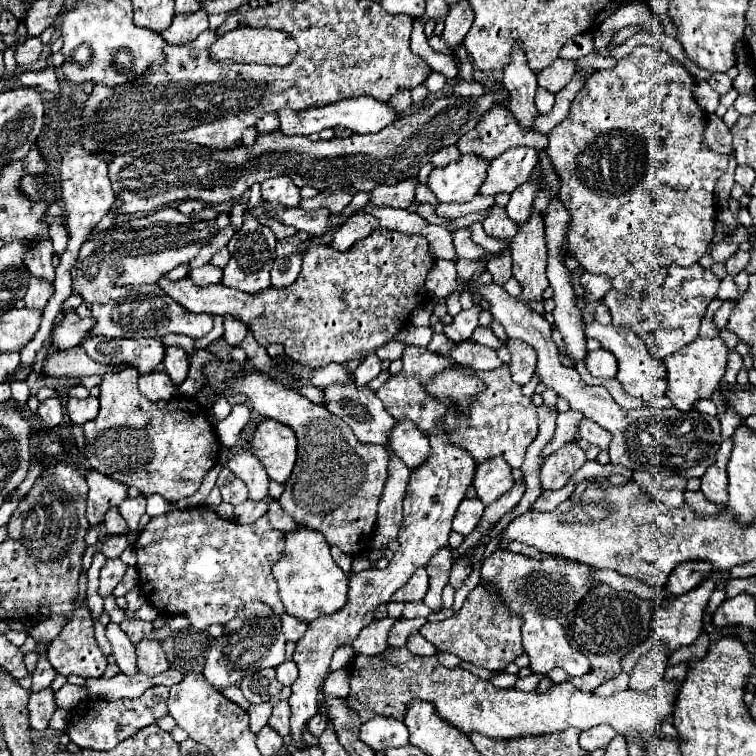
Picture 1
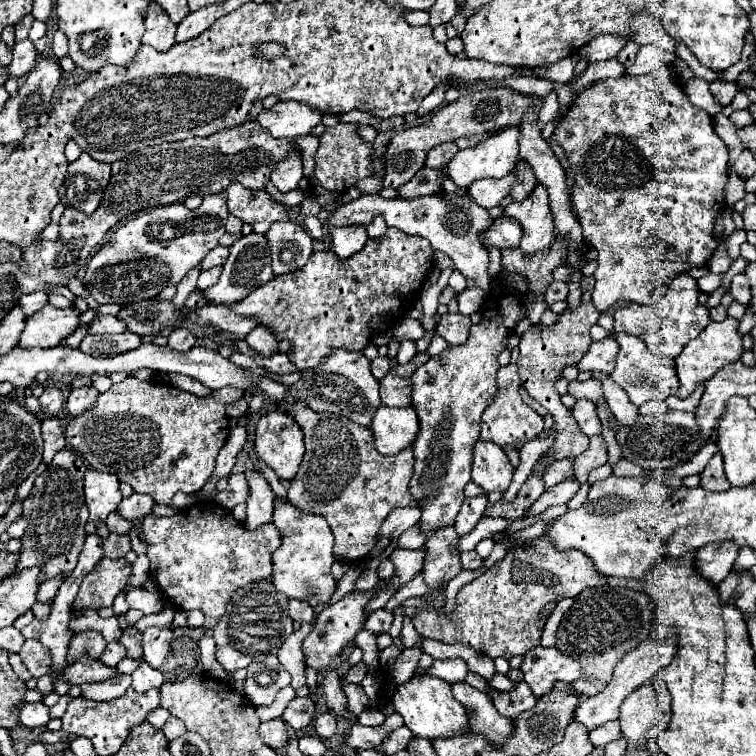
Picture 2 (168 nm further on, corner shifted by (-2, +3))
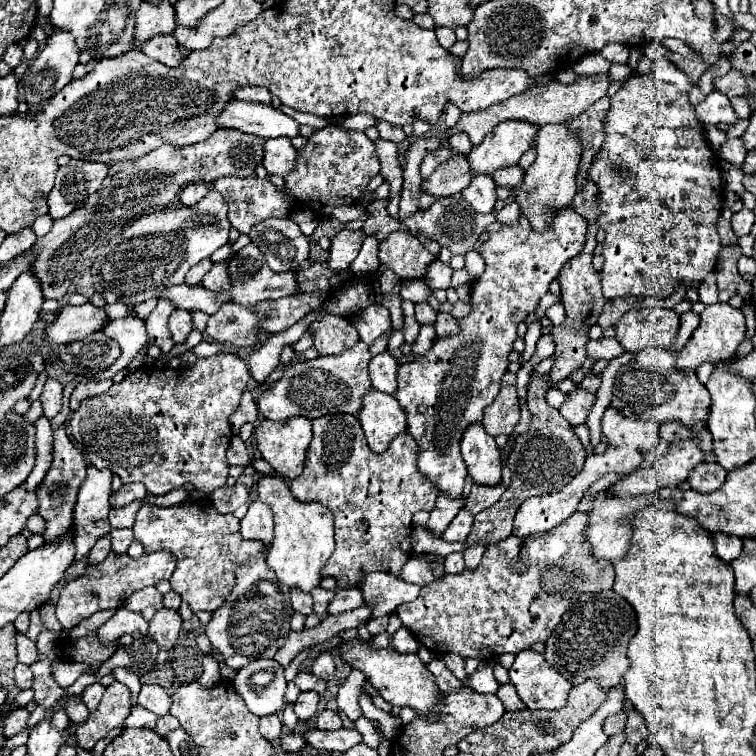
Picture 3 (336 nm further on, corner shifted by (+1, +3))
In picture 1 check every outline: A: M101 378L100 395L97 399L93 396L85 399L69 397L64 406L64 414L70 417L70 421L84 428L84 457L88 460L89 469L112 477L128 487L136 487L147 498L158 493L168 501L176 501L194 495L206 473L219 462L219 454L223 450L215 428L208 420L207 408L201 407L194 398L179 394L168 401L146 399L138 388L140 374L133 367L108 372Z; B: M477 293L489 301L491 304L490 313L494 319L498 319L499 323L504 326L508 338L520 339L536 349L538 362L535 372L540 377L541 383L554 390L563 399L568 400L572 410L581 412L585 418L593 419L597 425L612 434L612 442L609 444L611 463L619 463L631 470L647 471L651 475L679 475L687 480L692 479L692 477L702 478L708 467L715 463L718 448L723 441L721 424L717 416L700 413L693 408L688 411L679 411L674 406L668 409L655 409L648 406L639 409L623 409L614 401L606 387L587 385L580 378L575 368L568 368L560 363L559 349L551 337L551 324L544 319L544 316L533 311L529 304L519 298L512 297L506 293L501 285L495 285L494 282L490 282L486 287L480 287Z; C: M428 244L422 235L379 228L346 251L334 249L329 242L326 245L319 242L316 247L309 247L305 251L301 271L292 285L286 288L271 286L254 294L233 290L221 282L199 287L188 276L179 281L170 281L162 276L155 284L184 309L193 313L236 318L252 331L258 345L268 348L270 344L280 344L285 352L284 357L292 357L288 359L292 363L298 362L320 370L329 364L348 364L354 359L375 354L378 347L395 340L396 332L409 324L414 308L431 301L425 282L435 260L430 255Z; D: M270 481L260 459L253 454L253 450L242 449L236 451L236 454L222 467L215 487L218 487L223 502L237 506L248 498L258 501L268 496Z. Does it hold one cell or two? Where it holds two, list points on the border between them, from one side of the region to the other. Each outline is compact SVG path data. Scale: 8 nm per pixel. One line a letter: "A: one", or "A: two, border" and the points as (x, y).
A: two, border (98, 398), (97, 414), (82, 426)
B: one
C: one
D: two, border (226, 465), (246, 485), (249, 497)

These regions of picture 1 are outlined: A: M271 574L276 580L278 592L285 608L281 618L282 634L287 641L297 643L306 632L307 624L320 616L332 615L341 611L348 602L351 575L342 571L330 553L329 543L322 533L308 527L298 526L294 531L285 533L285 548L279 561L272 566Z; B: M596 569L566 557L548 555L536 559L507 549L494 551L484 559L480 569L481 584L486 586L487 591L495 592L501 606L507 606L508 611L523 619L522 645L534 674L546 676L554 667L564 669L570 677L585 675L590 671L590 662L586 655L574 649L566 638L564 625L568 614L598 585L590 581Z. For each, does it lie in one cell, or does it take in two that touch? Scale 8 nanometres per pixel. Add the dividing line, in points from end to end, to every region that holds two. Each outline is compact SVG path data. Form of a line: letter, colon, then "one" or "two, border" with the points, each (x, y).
A: two, border (285, 614), (291, 614), (307, 623)
B: one

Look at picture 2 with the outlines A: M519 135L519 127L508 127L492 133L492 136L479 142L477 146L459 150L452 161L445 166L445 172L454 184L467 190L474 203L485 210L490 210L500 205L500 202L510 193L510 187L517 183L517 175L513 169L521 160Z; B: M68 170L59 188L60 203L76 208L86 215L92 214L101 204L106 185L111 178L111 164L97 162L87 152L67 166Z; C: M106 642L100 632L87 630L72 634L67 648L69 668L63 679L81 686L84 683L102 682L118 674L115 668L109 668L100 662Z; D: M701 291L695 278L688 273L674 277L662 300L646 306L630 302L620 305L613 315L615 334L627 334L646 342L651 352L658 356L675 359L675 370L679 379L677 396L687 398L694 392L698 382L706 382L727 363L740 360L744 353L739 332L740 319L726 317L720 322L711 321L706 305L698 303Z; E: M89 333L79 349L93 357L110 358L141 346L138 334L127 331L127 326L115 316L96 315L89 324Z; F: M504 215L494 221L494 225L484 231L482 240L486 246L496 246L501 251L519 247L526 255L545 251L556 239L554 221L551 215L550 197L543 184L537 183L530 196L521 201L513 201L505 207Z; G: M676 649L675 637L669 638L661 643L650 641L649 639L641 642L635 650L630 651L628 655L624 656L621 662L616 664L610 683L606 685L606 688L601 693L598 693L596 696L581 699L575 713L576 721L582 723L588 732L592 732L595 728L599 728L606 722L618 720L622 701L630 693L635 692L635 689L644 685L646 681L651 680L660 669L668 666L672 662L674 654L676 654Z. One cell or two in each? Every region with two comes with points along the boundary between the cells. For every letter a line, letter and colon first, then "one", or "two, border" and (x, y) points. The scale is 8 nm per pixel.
A: two, border (512, 171), (510, 170), (499, 178), (480, 178), (475, 180), (466, 189)
B: one
C: two, border (99, 662), (88, 654), (83, 654), (70, 664)
D: two, border (710, 320), (698, 335), (681, 350), (675, 359)
E: two, border (127, 331), (120, 333), (89, 333)
F: two, border (504, 215), (513, 217), (521, 226), (522, 236), (519, 246)
G: one

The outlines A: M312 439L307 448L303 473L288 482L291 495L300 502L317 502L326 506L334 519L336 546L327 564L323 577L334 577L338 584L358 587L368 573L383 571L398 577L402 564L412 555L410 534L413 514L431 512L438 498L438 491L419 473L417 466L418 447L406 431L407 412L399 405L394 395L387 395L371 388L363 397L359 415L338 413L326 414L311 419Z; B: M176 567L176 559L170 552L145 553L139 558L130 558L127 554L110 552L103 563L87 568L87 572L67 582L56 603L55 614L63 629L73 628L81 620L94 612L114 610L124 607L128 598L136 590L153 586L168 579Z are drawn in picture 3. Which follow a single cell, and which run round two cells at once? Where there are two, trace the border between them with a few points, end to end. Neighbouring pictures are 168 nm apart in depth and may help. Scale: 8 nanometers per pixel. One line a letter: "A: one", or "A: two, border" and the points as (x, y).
A: two, border (356, 416), (367, 445), (376, 452), (383, 451), (400, 433), (405, 431)
B: one

